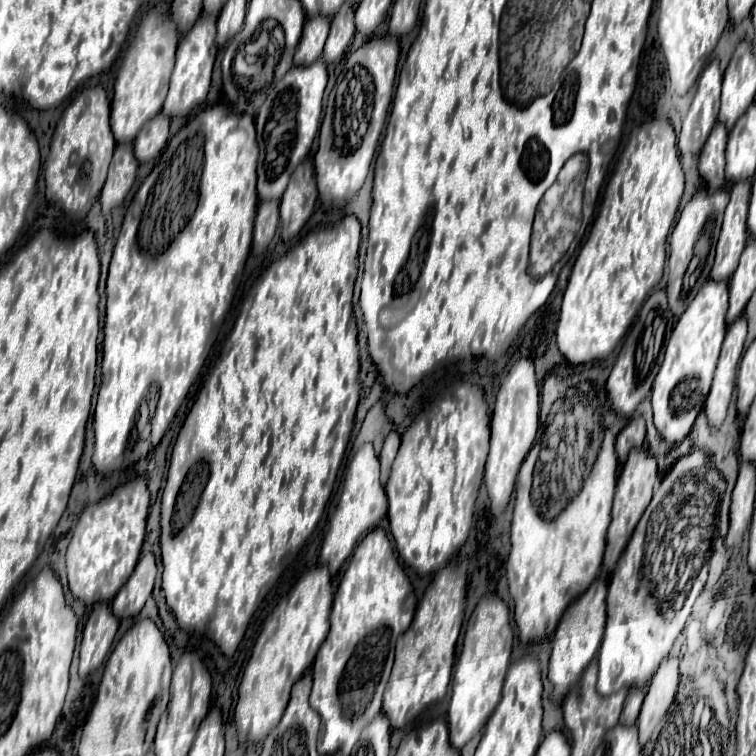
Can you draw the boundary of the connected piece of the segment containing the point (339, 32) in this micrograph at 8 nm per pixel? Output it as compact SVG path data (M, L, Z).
M343 3L343 7L339 9L339 15L335 15L335 19L331 19L327 47L323 49L325 63L337 61L345 53L347 45L351 43L353 33L355 33L353 15L355 15L355 3Z

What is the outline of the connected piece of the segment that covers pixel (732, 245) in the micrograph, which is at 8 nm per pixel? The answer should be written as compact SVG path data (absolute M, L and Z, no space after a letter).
M743 179L743 183L731 185L731 199L725 209L721 235L717 241L715 263L711 269L711 279L727 281L741 257L741 251L747 243L747 205L749 205L751 183Z

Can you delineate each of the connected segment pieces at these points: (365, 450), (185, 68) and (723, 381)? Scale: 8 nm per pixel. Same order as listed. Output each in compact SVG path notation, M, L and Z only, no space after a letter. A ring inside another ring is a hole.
M367 443L355 453L355 457L351 459L351 463L345 469L339 503L337 503L337 509L335 509L331 521L329 521L329 531L325 533L325 539L323 539L321 563L325 563L331 569L331 573L337 575L339 567L351 555L351 551L355 549L359 539L369 529L373 529L375 523L385 513L387 513L387 497L385 497L381 481L379 481L379 459L373 451L373 445Z
M203 11L203 15L199 15L199 19L195 21L195 27L191 27L191 31L179 41L177 55L175 55L175 69L173 69L171 83L169 83L169 93L163 103L163 111L167 117L175 117L175 115L185 117L193 107L205 101L209 83L211 83L211 69L213 69L213 61L217 53L215 21L217 19L213 15L207 15Z
M741 315L727 327L727 339L723 341L723 351L719 355L719 363L715 367L711 391L705 401L705 413L709 419L709 425L717 429L727 413L727 405L735 387L735 373L737 373L737 363L741 359L743 343L747 335L747 319Z

